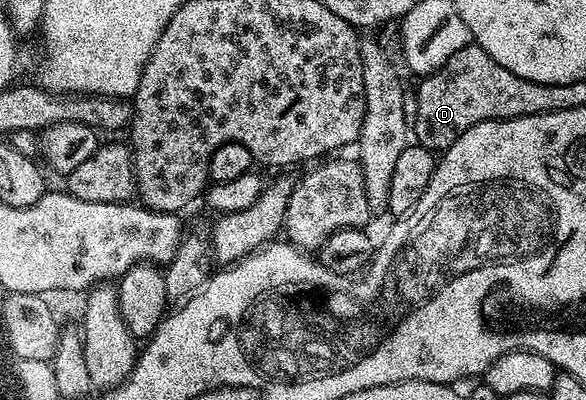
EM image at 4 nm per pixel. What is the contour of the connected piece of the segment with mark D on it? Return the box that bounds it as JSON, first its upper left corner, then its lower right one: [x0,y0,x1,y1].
[414,44,562,152]

